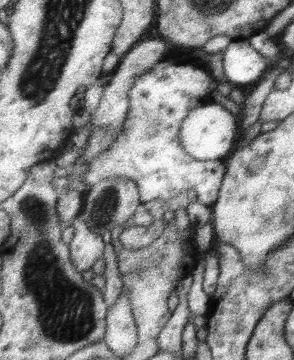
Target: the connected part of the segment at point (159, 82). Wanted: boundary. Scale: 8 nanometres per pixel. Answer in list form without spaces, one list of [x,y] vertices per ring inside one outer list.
[[[160,62],[156,68],[150,68],[130,92],[132,108],[126,120],[126,130],[120,140],[114,144],[108,154],[102,154],[90,166],[86,174],[88,188],[100,184],[106,178],[128,176],[140,184],[142,204],[152,200],[172,200],[186,190],[196,190],[200,196],[198,200],[206,206],[214,206],[220,200],[220,192],[224,188],[224,180],[228,174],[226,160],[210,160],[200,162],[190,156],[182,148],[182,128],[184,120],[202,104],[210,102],[212,90],[212,76],[196,68],[192,64],[172,64]]]

